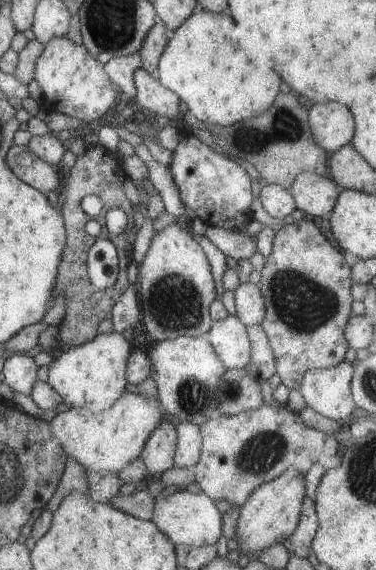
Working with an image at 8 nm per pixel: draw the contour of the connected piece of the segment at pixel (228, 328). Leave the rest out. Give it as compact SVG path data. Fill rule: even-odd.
M235 315L213 321L207 331L208 343L220 363L228 369L242 369L250 360L250 345L246 326Z

